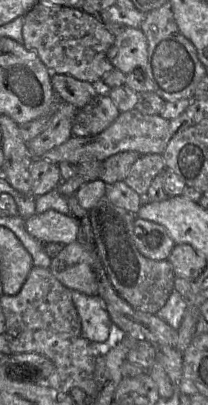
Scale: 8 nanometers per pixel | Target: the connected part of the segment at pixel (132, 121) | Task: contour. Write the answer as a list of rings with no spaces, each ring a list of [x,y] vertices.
[[[133,109],[121,112],[108,128],[97,135],[87,137],[71,136],[66,142],[44,153],[41,159],[54,164],[69,162],[76,165],[88,160],[103,162],[112,155],[127,151],[137,152],[140,155],[162,155],[172,137],[169,120],[160,115],[145,115]]]

